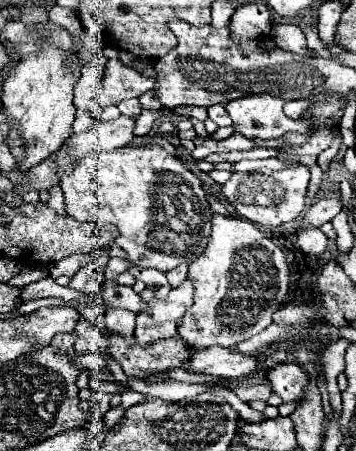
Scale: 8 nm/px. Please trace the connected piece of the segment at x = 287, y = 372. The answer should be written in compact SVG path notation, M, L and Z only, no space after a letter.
M278 363L268 369L268 381L282 401L298 401L306 385L306 373L296 363Z

